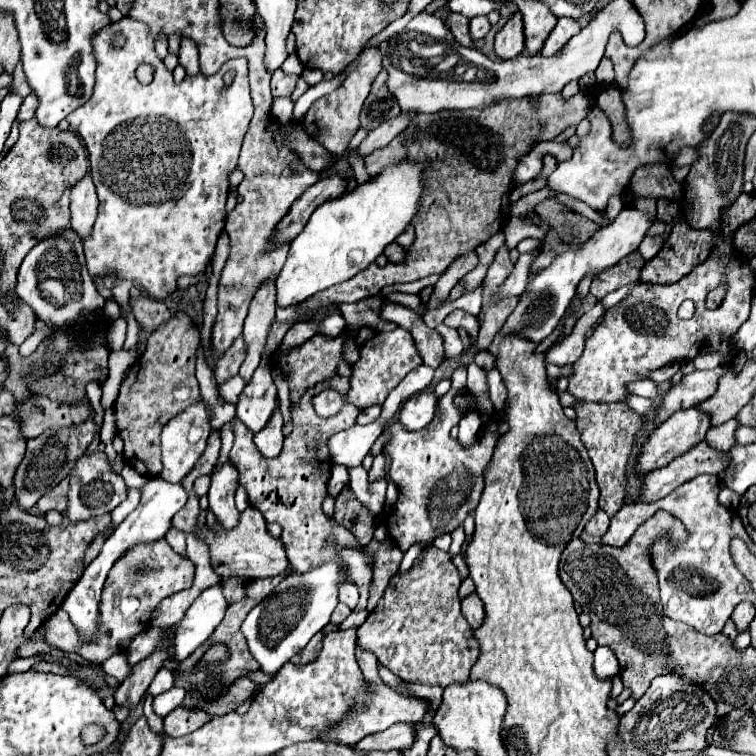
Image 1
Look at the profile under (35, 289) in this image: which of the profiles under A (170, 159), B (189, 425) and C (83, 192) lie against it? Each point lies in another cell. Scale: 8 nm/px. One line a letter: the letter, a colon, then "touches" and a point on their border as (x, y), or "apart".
A: touches (86, 261)
B: apart
C: touches (76, 232)

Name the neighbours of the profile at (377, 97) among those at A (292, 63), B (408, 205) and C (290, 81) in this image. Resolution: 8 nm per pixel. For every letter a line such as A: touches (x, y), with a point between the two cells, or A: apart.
A: apart
B: apart
C: apart

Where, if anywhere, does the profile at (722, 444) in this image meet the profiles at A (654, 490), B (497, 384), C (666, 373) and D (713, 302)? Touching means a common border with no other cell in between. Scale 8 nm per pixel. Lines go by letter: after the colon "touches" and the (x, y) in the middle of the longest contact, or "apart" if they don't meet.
A: touches (713, 448)
B: apart
C: apart
D: apart

